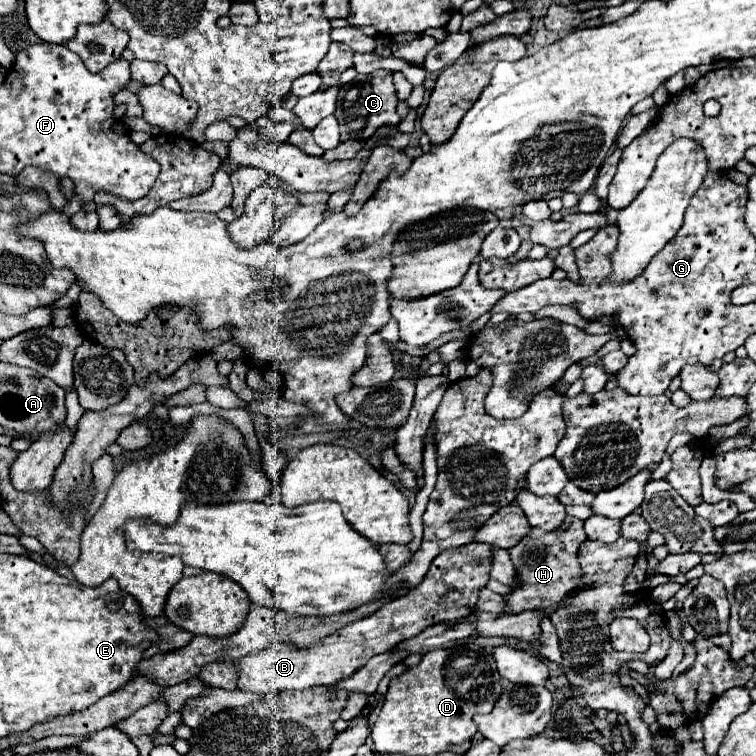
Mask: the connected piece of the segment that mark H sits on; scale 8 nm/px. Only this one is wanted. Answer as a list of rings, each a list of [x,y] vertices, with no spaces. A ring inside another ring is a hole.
[[[567,515],[567,521],[563,521],[563,525],[555,533],[533,527],[531,533],[517,545],[517,549],[509,549],[523,585],[505,597],[509,603],[507,613],[519,613],[527,609],[555,609],[559,601],[581,591],[583,581],[579,581],[579,577],[583,575],[583,571],[577,561],[577,551],[585,539],[587,533],[583,529],[583,521]]]

